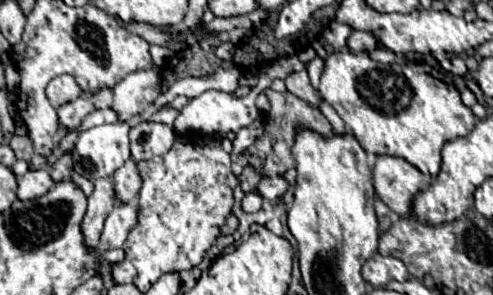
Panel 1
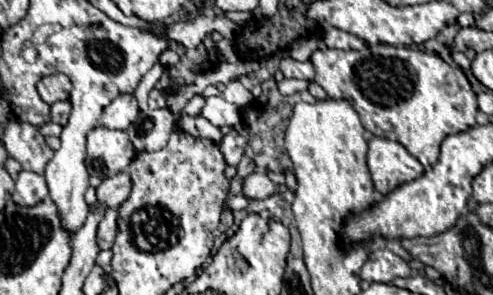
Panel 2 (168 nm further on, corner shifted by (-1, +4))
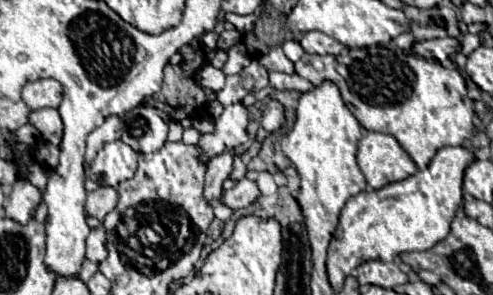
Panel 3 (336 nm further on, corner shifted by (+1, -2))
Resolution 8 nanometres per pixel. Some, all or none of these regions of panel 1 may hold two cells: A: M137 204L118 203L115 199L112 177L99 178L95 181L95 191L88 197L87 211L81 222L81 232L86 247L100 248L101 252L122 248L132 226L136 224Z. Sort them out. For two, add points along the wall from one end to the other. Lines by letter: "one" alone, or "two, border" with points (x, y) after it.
A: two, border (118, 203), (104, 218), (102, 231), (99, 236), (99, 246)

